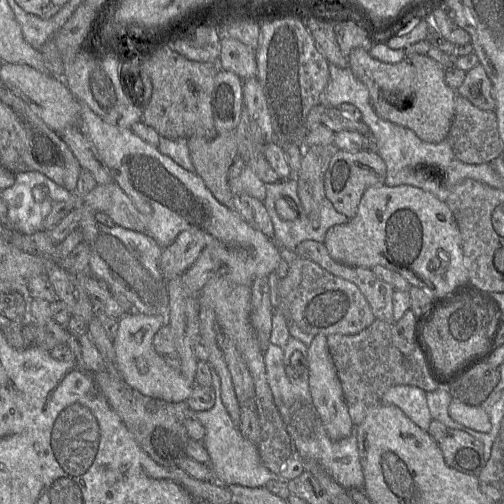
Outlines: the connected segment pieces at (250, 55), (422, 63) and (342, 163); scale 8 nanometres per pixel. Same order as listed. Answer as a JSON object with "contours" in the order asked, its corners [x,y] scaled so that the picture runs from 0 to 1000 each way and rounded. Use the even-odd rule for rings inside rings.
{"contours":[[[[440,73],[433,133],[466,145],[482,161],[506,155],[510,151],[508,103],[474,79]]],[[[702,95],[690,109],[700,147],[728,173],[744,222],[760,236],[815,256],[835,278],[873,284],[887,276],[897,246],[907,181],[883,163],[883,137],[847,109],[808,107],[790,125],[764,125],[740,115],[722,95]]],[[[667,298],[643,349],[647,393],[673,423],[694,437],[706,427],[722,381],[736,369],[762,365],[766,349],[766,325],[744,298]]]]}

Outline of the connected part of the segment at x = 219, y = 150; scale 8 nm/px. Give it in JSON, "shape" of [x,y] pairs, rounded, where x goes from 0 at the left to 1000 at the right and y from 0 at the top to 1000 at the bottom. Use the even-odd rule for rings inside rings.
{"shape":[[[466,260],[433,266],[419,278],[377,272],[371,276],[371,284],[387,343],[403,355],[411,373],[437,403],[466,417],[466,387],[456,375],[452,353],[452,337],[464,313],[472,308]]]}

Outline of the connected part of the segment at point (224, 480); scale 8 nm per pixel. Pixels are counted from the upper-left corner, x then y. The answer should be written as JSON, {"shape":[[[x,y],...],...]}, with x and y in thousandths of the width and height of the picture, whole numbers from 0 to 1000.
{"shape":[[[421,730],[419,746],[427,800],[415,813],[389,815],[389,827],[409,853],[403,883],[417,905],[423,948],[444,964],[524,966],[532,954],[548,950],[552,942],[518,919],[510,885],[488,873],[474,847],[462,839],[438,792],[437,750]]]}

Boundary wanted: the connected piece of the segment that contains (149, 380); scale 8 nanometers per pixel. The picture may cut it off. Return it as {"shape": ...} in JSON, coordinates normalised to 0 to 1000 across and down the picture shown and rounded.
{"shape":[[[270,617],[252,619],[236,631],[232,663],[222,675],[228,726],[248,758],[284,784],[351,800],[369,796],[385,766],[361,746],[357,734],[337,728],[306,692],[304,669],[327,641],[327,627],[290,625]]]}

